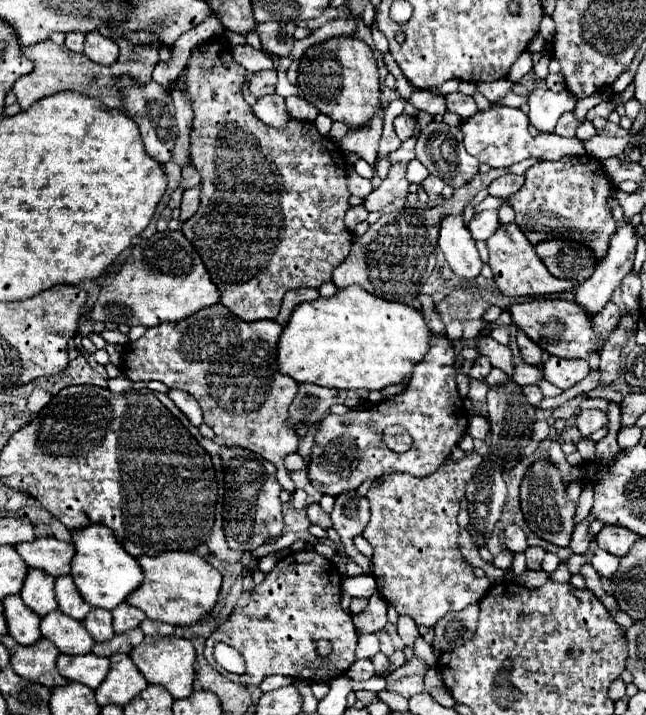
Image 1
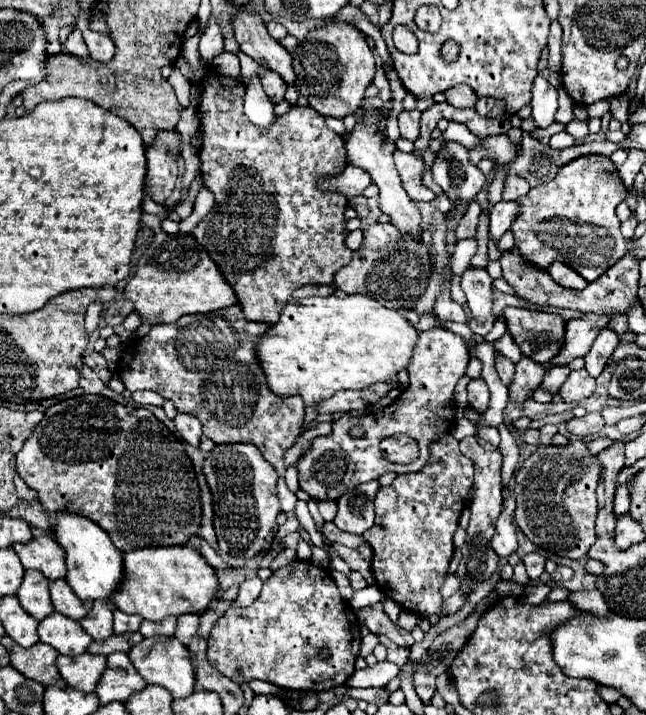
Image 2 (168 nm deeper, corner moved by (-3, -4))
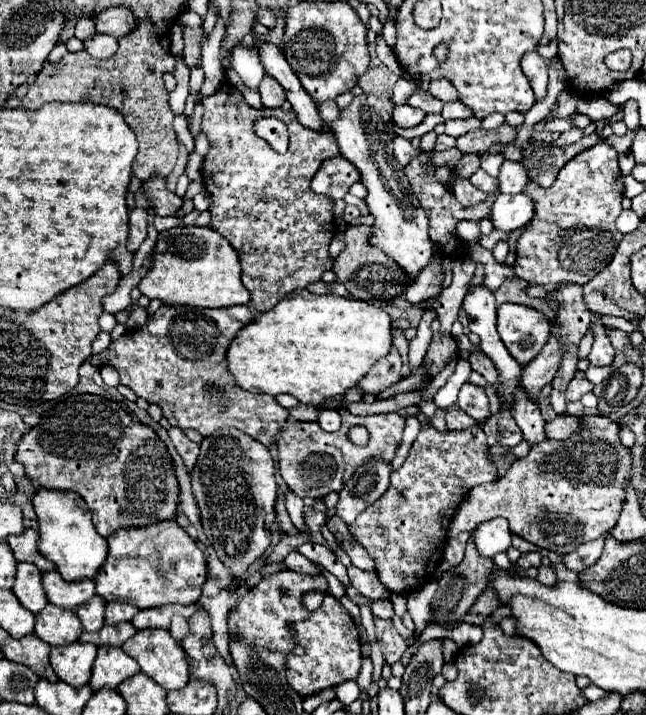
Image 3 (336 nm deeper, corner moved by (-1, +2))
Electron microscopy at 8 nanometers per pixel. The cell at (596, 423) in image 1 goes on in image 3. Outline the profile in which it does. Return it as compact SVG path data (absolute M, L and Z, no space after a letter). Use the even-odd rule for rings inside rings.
M565 414L565 416L557 416L553 418L551 422L545 424L545 432L547 432L547 438L553 438L553 440L565 440L569 438L573 432L577 432L583 424L583 418L581 416L571 416L571 414Z

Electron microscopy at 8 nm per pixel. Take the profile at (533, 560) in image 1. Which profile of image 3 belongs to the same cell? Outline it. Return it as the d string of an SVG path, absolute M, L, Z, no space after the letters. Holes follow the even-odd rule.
M527 552L527 554L521 554L521 558L515 562L519 568L531 568L531 566L535 566L535 568L539 568L541 566L541 554L539 552Z

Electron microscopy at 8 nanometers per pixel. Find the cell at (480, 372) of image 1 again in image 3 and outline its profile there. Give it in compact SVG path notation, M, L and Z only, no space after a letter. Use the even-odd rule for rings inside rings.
M465 382L459 390L457 404L463 412L467 412L475 420L485 420L491 416L489 414L489 400L487 400L485 388L481 388L481 386Z

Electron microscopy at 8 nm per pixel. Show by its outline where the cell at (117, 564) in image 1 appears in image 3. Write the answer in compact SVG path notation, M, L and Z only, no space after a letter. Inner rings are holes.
M39 490L33 496L33 506L39 520L39 550L45 554L47 560L51 560L59 574L73 582L89 578L93 580L95 574L101 570L101 566L107 560L107 538L101 538L101 534L93 528L93 520L89 516L89 508L81 496L75 492L65 490Z

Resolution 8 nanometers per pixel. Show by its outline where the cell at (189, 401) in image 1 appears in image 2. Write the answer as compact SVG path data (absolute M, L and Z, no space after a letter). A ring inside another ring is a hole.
M177 414L175 418L175 428L181 434L181 438L191 444L191 446L199 446L199 438L201 438L201 426L199 420L187 416L187 414Z

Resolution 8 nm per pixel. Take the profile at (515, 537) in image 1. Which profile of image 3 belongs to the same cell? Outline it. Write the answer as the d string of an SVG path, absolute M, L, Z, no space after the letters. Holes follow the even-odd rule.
M493 518L477 526L475 544L481 556L493 558L511 546L511 530L505 518Z

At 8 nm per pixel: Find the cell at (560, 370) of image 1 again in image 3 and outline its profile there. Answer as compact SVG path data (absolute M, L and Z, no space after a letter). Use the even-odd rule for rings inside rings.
M575 372L567 388L567 400L579 400L585 392L591 392L591 390L593 390L593 384L587 380L585 372Z

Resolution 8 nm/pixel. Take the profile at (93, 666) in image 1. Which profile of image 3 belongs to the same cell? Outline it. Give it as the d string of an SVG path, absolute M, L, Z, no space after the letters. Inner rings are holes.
M73 642L69 646L51 648L51 666L59 680L71 686L85 686L91 678L95 656L97 646Z

